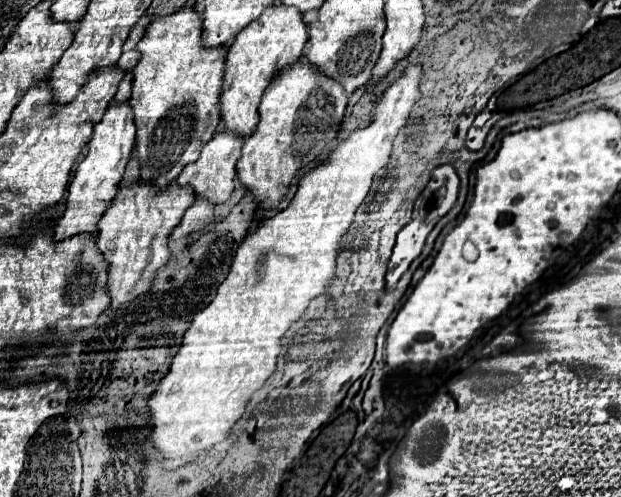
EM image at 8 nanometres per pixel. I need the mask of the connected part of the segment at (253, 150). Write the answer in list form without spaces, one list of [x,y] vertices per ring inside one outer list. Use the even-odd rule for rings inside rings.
[[[302,56],[294,66],[282,70],[260,102],[260,122],[242,146],[238,160],[238,178],[248,192],[262,204],[262,208],[276,208],[286,196],[294,176],[320,156],[320,152],[338,136],[348,94],[328,76],[318,74],[314,66]]]

